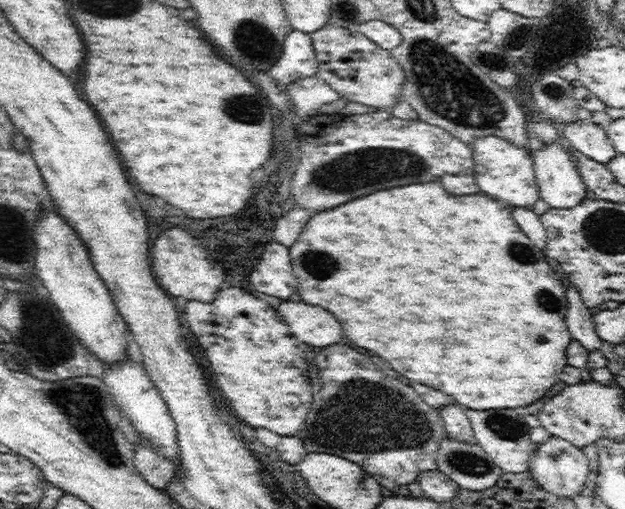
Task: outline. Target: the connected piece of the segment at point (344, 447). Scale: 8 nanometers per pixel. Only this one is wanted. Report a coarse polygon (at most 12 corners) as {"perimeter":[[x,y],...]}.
{"perimeter":[[318,352],[308,453],[384,490],[437,470],[439,410],[366,354]]}

